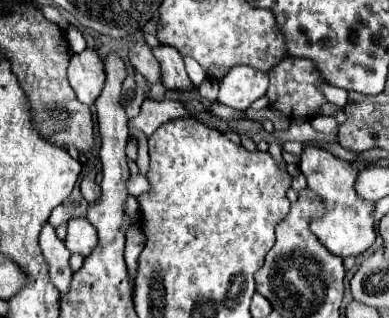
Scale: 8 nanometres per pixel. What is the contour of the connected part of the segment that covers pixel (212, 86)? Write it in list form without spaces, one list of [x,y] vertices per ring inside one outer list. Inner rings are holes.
[[[205,79],[198,87],[199,94],[209,101],[215,101],[219,92],[219,84],[216,80]]]

